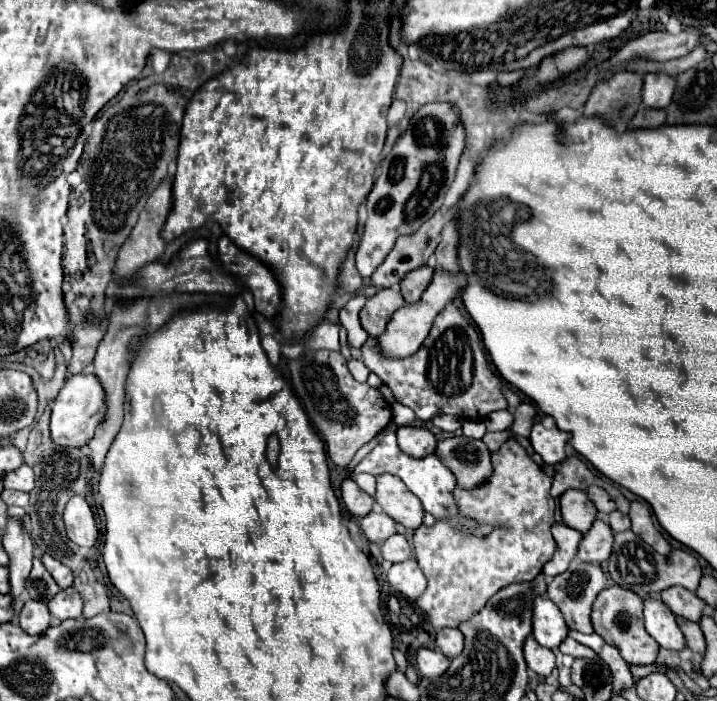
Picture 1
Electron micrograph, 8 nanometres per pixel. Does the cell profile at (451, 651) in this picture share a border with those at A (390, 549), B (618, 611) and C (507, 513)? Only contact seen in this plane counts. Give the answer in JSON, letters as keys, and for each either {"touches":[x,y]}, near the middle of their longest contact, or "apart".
{"A":"apart","B":"apart","C":{"touches":[447,627]}}

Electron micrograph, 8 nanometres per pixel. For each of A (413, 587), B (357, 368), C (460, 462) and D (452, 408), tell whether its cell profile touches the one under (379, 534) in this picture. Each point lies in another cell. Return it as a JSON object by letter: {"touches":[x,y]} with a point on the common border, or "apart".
{"A":"apart","B":"apart","C":"apart","D":"apart"}

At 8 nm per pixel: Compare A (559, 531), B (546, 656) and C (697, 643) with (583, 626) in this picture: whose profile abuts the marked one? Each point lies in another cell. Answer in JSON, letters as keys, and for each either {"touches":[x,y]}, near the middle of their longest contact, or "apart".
{"A":{"touches":[564,570]},"B":"apart","C":"apart"}

